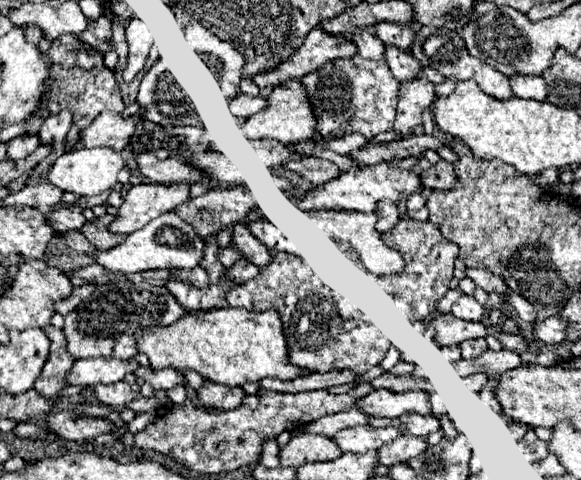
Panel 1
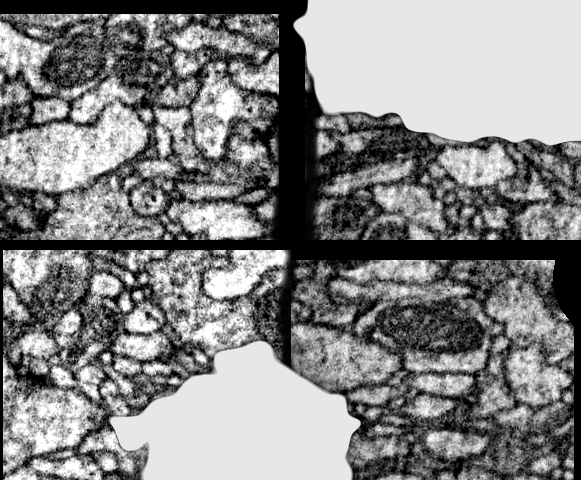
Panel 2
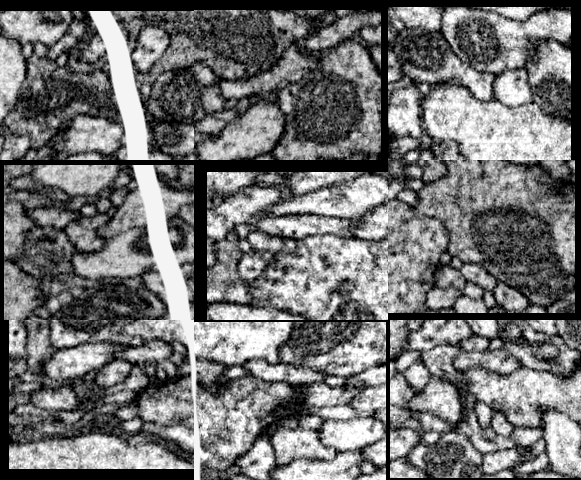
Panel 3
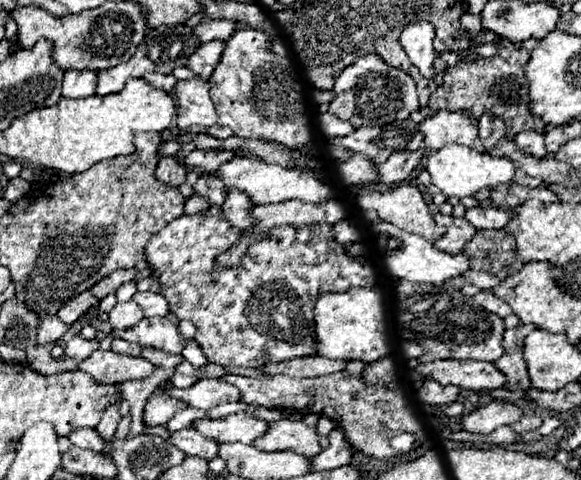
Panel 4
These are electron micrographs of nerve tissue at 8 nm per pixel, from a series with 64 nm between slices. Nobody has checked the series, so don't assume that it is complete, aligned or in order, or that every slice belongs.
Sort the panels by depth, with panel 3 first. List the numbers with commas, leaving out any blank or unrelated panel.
3, 4, 1, 2

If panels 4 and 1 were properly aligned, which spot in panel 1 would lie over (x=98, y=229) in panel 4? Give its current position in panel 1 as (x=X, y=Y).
(x=499, y=230)

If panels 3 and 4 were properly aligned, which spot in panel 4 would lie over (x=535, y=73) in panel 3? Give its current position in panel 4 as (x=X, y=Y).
(x=63, y=66)

